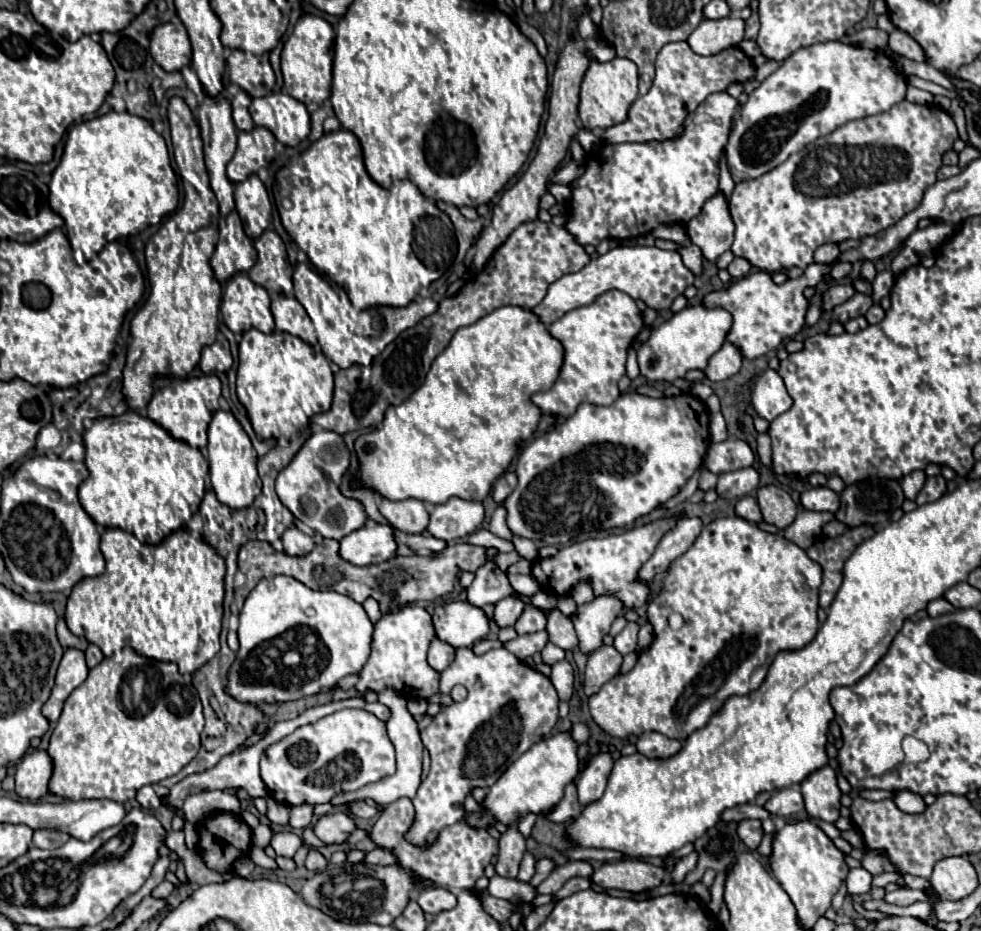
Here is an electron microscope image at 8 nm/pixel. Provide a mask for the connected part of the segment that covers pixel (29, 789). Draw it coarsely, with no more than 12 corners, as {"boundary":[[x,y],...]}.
{"boundary":[[29,751],[17,765],[17,795],[29,801],[49,793],[51,755]]}

